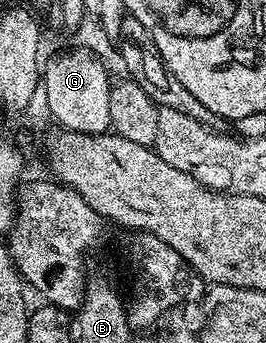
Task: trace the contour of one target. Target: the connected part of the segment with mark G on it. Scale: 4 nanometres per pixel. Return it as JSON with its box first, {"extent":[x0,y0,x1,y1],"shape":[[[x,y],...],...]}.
{"extent":[43,48,111,134],"shape":[[[75,48],[53,57],[43,66],[43,86],[47,90],[48,108],[52,121],[57,121],[62,131],[74,130],[76,133],[103,134],[110,129],[111,120],[109,78],[104,64],[89,50]]]}

